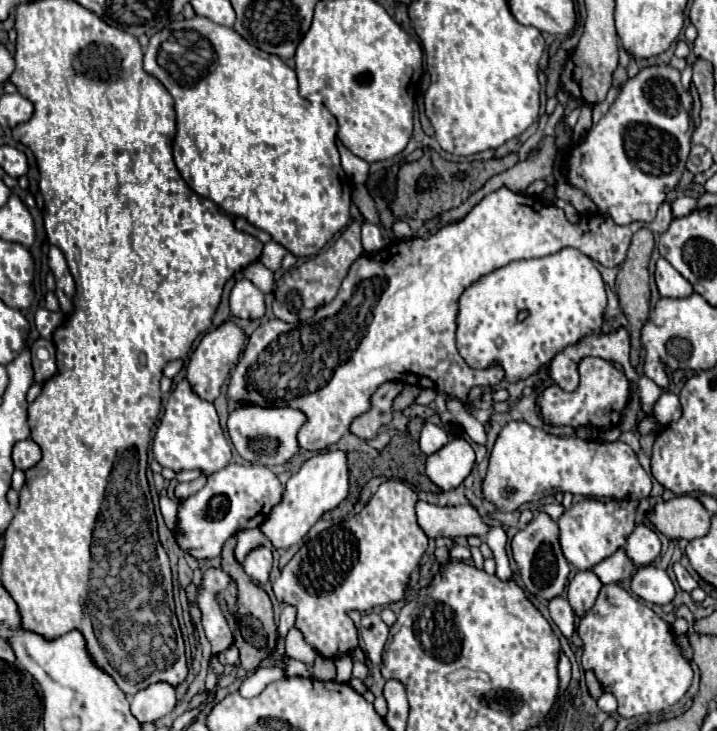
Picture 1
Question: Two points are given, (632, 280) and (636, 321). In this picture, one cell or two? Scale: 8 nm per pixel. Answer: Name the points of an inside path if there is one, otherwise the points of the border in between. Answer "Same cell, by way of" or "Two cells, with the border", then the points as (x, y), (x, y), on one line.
Same cell, by way of (632, 301)

